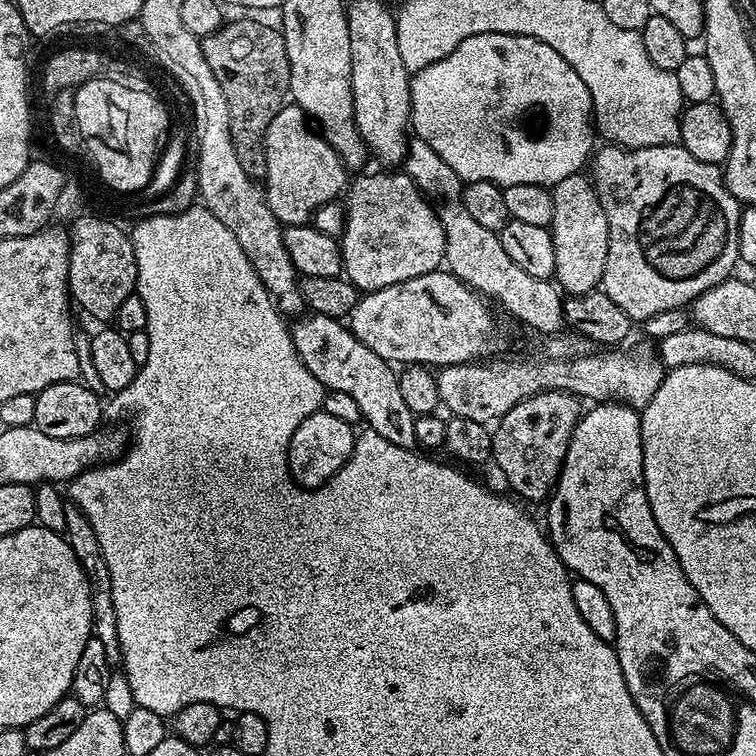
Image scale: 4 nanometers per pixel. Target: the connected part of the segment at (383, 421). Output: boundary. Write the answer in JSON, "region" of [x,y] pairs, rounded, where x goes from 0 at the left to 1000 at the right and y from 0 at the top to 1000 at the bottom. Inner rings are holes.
{"region":[[[413,413],[388,422],[384,433],[394,471],[429,515],[463,521],[463,526],[474,532],[480,560],[511,579],[512,585],[521,585],[524,593],[552,591],[548,574],[550,552],[532,528],[525,488],[515,478],[500,474],[489,458],[479,458],[479,452],[474,452],[474,447],[468,447],[460,435],[459,427],[446,419]]]}

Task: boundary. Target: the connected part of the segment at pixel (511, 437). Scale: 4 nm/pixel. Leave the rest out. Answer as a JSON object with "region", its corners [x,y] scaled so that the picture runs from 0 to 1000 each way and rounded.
{"region":[[[729,513],[726,519],[713,519],[690,532],[685,532],[669,548],[655,557],[651,575],[649,607],[661,618],[664,628],[672,634],[672,640],[693,661],[724,663],[731,646],[735,644],[735,634],[741,631],[741,623],[749,606],[749,595],[754,590],[757,570],[762,566],[762,558],[770,549],[769,525],[758,519],[739,519],[737,513]]]}

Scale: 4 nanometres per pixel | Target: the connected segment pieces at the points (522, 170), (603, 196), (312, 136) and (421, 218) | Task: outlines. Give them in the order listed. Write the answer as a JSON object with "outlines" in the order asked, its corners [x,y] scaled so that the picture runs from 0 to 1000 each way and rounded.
{"outlines":[[[[657,42],[623,46],[589,77],[546,97],[542,108],[546,176],[615,242],[651,239],[665,249],[675,245],[725,249],[769,226],[784,202],[780,122],[749,77],[716,53]]],[[[896,188],[893,190],[872,190],[870,193],[854,193],[853,196],[821,196],[819,193],[790,194],[780,212],[780,237],[788,245],[788,255],[794,263],[796,278],[802,283],[804,295],[804,335],[802,336],[802,357],[796,372],[796,384],[815,403],[823,405],[828,415],[837,426],[851,426],[862,417],[874,415],[876,411],[892,410],[914,403],[917,397],[923,396],[931,385],[940,380],[950,378],[956,370],[967,366],[971,357],[968,353],[979,344],[976,331],[976,299],[979,298],[979,283],[981,271],[958,243],[958,229],[946,217],[923,214],[913,198]]],[[[377,136],[362,151],[362,161],[357,161],[349,179],[349,208],[354,271],[372,299],[409,295],[421,272],[446,263],[456,253],[454,214],[393,138]]],[[[503,225],[499,233],[487,233],[481,238],[481,250],[475,254],[474,250],[462,247],[458,254],[458,274],[460,287],[458,288],[458,299],[452,313],[452,332],[455,336],[454,364],[463,372],[478,388],[493,386],[495,384],[505,384],[511,378],[521,378],[526,373],[537,373],[537,368],[553,368],[553,362],[569,362],[578,358],[587,349],[587,332],[590,331],[590,315],[585,304],[585,294],[577,287],[577,278],[563,263],[562,255],[540,234],[538,228],[533,225]]]]}

